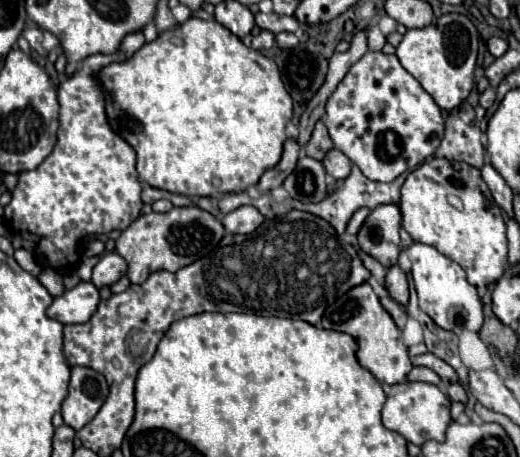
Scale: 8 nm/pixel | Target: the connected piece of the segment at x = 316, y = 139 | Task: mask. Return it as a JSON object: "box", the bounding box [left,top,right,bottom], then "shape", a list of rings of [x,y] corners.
{"box":[303,120,333,160],"shape":[[[319,120],[319,122],[315,124],[315,130],[313,130],[313,134],[311,134],[311,140],[305,144],[303,152],[305,152],[307,156],[315,158],[315,160],[323,160],[325,154],[327,154],[331,148],[333,148],[333,142],[331,142],[331,138],[329,138],[329,134],[327,134],[327,126]]]}

